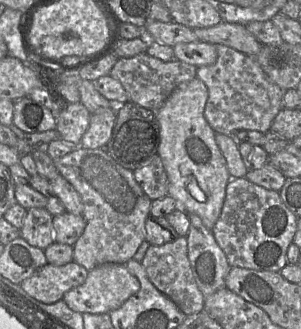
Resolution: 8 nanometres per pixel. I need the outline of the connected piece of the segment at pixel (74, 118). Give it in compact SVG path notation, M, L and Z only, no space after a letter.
M68 103L57 115L56 131L64 141L80 147L80 141L86 132L91 113L81 103Z

